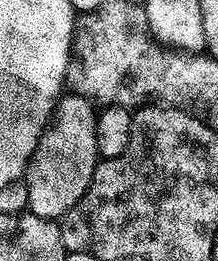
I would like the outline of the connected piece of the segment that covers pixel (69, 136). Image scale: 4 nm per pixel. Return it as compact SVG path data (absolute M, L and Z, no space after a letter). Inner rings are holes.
M73 92L59 98L50 124L26 165L24 181L28 188L29 213L61 220L84 196L100 161L96 148L97 119L96 107L87 98Z

